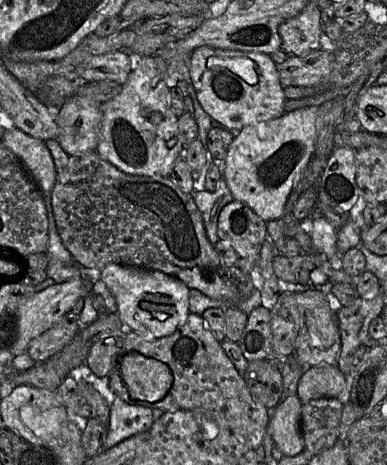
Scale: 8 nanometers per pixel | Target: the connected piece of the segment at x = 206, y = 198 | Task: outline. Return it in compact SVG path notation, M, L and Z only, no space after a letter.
M222 176L213 192L199 190L192 195L202 215L207 238L214 245L220 240L217 233L219 214L224 206L234 200L231 191Z

